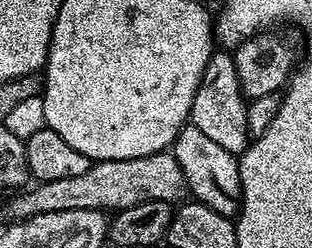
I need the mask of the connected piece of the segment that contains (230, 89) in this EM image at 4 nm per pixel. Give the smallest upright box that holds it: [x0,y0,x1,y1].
[190,50,252,157]

